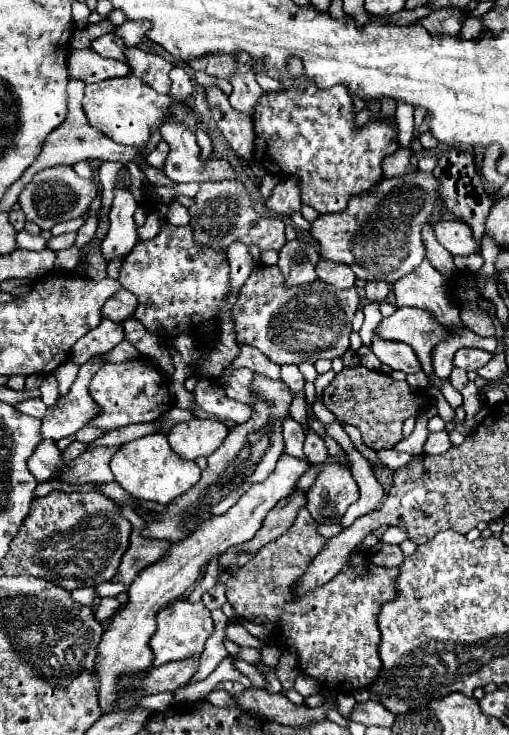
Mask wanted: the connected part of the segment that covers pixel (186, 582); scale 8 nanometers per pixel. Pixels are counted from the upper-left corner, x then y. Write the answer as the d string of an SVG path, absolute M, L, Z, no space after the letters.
M282 454L276 464L276 470L266 480L250 486L250 490L246 490L246 494L238 500L238 504L234 504L230 510L226 510L220 516L210 518L208 522L202 522L202 526L198 526L198 530L192 536L188 536L186 540L182 540L178 544L172 544L168 548L168 554L164 554L158 562L146 566L134 578L132 586L128 588L128 604L110 620L110 626L104 632L102 642L98 646L96 672L100 678L98 694L100 694L102 712L108 712L110 704L116 700L116 692L118 692L116 680L122 674L142 672L152 666L152 650L150 650L148 642L156 630L156 612L160 608L168 606L170 602L178 600L186 592L186 588L198 580L200 570L204 566L208 566L210 560L222 556L232 546L248 542L262 526L268 510L272 506L276 506L282 498L288 498L294 492L298 478L308 468L310 468L310 464L306 460L294 458L290 454Z

